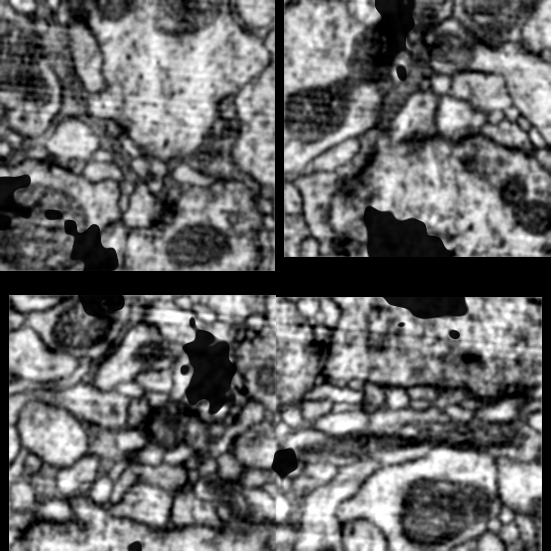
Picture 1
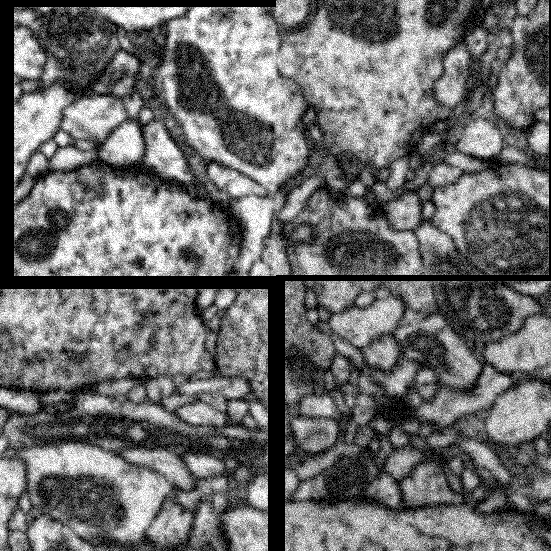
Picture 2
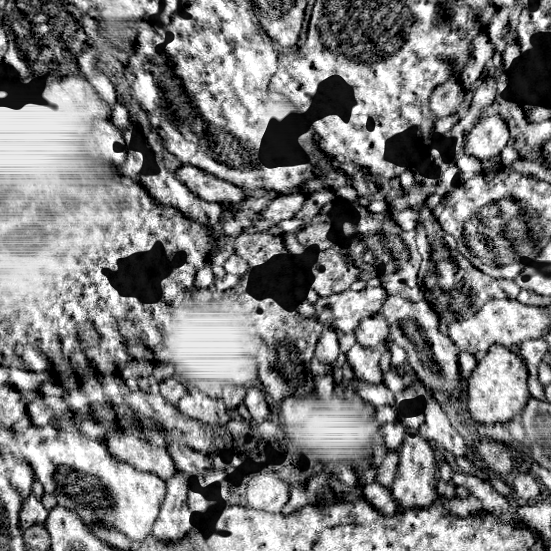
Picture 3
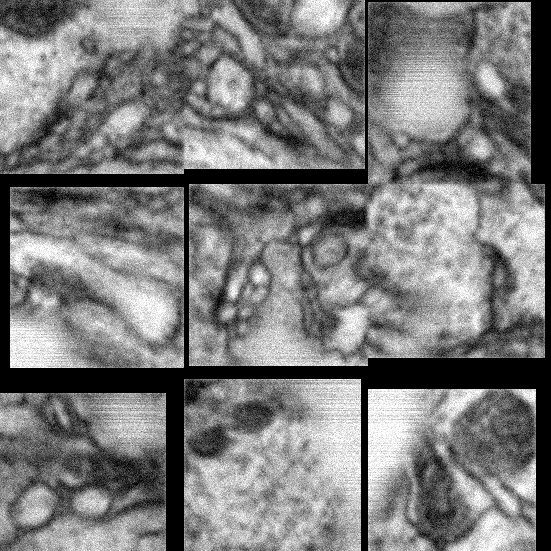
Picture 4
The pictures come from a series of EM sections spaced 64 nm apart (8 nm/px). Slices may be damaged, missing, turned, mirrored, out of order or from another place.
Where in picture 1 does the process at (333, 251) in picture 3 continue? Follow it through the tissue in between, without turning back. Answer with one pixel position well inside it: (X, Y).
(195, 240)

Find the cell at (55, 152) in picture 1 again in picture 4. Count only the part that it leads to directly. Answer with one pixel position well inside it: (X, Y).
(126, 119)

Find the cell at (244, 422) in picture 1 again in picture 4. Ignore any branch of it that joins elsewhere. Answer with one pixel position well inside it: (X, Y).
(98, 433)

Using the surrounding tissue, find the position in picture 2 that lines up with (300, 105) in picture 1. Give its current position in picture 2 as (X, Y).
(272, 131)

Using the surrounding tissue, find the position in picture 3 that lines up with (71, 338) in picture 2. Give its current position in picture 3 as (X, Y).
(82, 318)

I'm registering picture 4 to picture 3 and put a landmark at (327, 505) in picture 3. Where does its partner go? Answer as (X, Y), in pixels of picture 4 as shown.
(144, 513)

